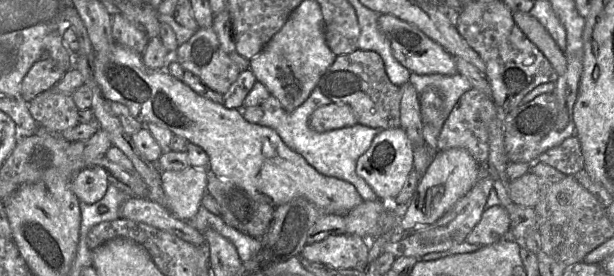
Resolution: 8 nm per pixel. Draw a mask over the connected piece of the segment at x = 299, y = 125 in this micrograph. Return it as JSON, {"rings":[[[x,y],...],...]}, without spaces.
{"rings":[[[316,87],[301,106],[292,112],[287,112],[280,101],[273,95],[270,95],[260,105],[263,109],[263,116],[259,124],[274,129],[289,148],[303,156],[319,173],[349,182],[357,189],[364,201],[377,201],[379,199],[373,189],[357,175],[356,164],[358,159],[369,149],[373,139],[380,133],[380,130],[359,124],[325,133],[318,133],[312,130],[309,127],[309,119],[313,112],[331,103],[322,94],[320,88]]]}

